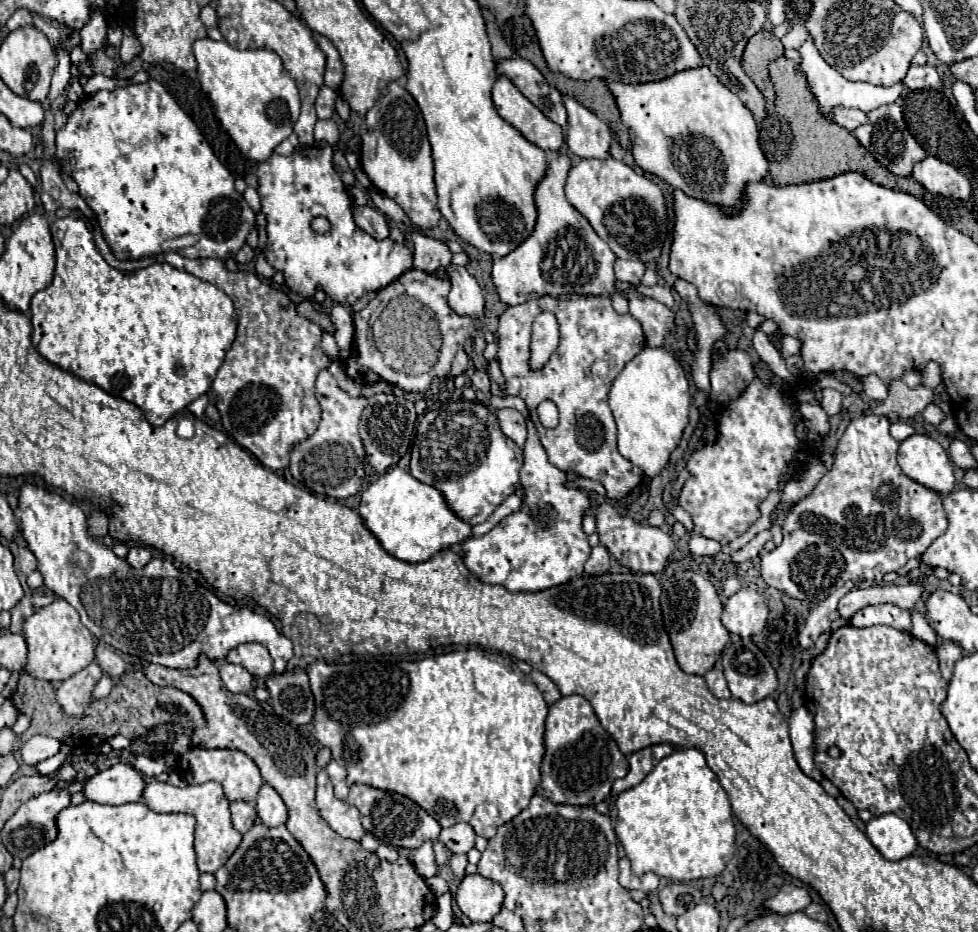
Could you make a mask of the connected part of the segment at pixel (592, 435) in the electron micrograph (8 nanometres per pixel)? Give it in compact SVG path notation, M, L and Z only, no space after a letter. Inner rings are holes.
M544 296L534 302L508 308L500 316L498 336L498 360L504 374L504 396L520 396L532 416L532 422L540 434L540 442L556 468L574 472L582 478L600 482L606 488L606 496L612 500L624 498L632 488L642 482L642 470L620 456L616 448L616 422L608 406L608 392L620 370L646 346L642 326L630 314L616 314L610 296L582 296L570 300L558 300ZM540 312L552 312L560 324L560 344L550 362L538 370L528 370L530 328ZM596 360L606 360L608 370L598 374L594 370ZM542 400L552 400L560 410L560 424L546 430L536 414Z

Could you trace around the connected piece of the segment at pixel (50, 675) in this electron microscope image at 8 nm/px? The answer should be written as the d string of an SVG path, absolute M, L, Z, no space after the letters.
M56 598L52 604L38 608L32 616L24 620L22 630L24 630L24 638L28 644L28 662L20 672L12 672L12 678L2 692L4 698L10 698L10 694L16 690L16 682L22 672L28 672L42 680L62 682L70 678L72 674L80 672L84 666L88 666L94 660L94 648L96 648L94 636L80 622L78 612L62 598Z

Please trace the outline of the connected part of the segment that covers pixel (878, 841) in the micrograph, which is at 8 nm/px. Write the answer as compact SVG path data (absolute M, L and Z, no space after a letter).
M884 814L866 824L866 836L886 860L902 860L918 848L918 840L902 818Z

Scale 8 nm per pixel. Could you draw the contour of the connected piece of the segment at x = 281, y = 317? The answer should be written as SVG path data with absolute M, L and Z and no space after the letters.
M100 246L104 260L118 270L146 268L152 262L168 262L178 270L186 270L216 288L220 288L236 308L238 334L226 354L224 364L212 382L216 408L224 430L248 452L252 452L266 468L282 470L290 464L294 444L306 440L320 424L320 406L316 402L316 376L330 366L328 356L320 348L322 330L296 314L296 304L282 292L264 284L250 272L228 272L222 260L186 258L178 252L168 252L144 260L120 262L108 246Z

